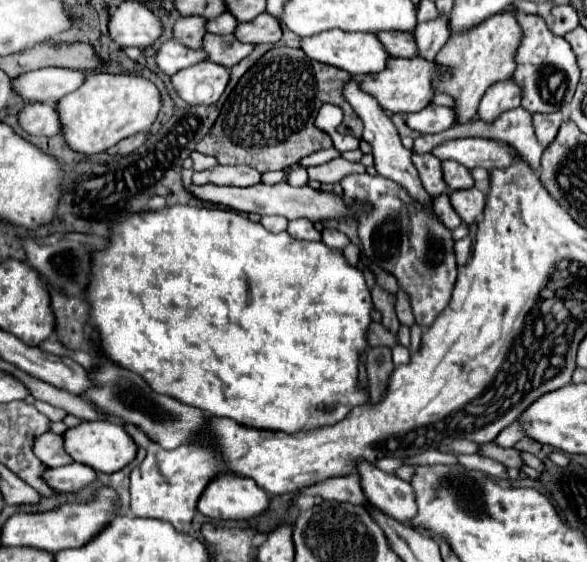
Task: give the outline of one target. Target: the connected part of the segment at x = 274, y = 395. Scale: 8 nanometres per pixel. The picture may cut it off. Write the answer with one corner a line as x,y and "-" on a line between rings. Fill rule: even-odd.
176,205
176,207
166,207
166,209
160,209
160,211
144,211
144,215
132,215
132,219
126,219
124,223
120,223
120,227
116,227
116,231
112,231
110,245
104,251
100,251
100,255
96,255
96,271
92,271
92,283
88,285
88,295
86,297
90,301
90,319
88,319
88,323
98,329
98,333
100,333
100,349
108,355
108,359
112,359
114,363
120,363
122,367
128,367
130,371
140,371
140,375
148,381
148,385
154,391
172,395
174,399
180,399
186,405
198,407
202,411
208,411
214,417
236,419
238,423
244,423
248,427
264,427
264,429
274,429
274,431
304,431
304,429
316,429
316,427
324,427
324,425
334,425
334,423
342,421
350,413
352,407
368,403
368,389
360,385
358,367
360,367
360,355
364,355
370,349
370,345
368,345
368,329
370,329
372,311
374,311
372,295
370,295
370,289
366,285
364,271
360,267
350,265
340,249
330,249
322,241
300,241
300,239
290,237
286,231
272,233
272,231
264,229
260,223
254,223
246,215
242,215
238,211
230,211
230,209
182,207
182,205

